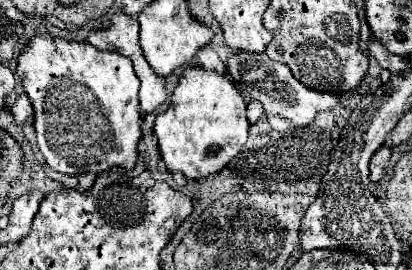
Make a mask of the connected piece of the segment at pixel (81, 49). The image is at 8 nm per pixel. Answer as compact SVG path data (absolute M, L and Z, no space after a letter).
M36 33L26 43L26 47L20 51L16 73L22 79L22 87L28 93L28 97L32 101L32 107L34 107L34 129L36 129L36 137L38 137L38 149L42 151L42 155L46 157L46 163L54 171L60 171L60 173L66 173L66 175L78 175L78 173L102 173L102 171L108 171L112 165L118 165L118 167L124 167L124 169L132 169L134 167L136 153L138 153L136 145L138 145L138 139L142 137L142 129L140 129L142 113L138 109L138 87L140 87L140 81L136 79L136 73L134 73L134 67L132 67L130 59L126 59L118 51L102 51L102 49L90 45L90 43L66 41L66 39L60 39L60 37L52 37L48 33Z

